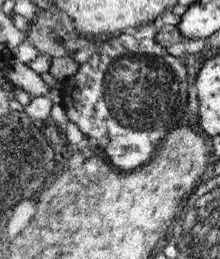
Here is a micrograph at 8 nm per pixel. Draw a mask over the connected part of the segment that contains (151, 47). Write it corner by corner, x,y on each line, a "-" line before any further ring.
150,21
141,23
132,33
122,33
104,42
61,85
61,103
67,117
77,123
84,136
94,137
101,154
120,170
134,170
146,165
155,157
165,135
184,124
182,105
188,101
188,71
157,42
156,34
157,27

